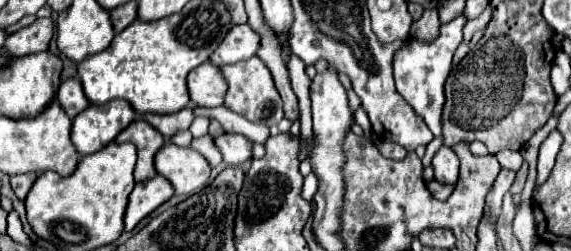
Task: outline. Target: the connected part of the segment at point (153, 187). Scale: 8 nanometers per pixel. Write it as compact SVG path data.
M159 174L151 180L137 182L127 204L125 230L131 232L145 216L149 216L155 208L159 208L171 196L173 196L173 186Z

